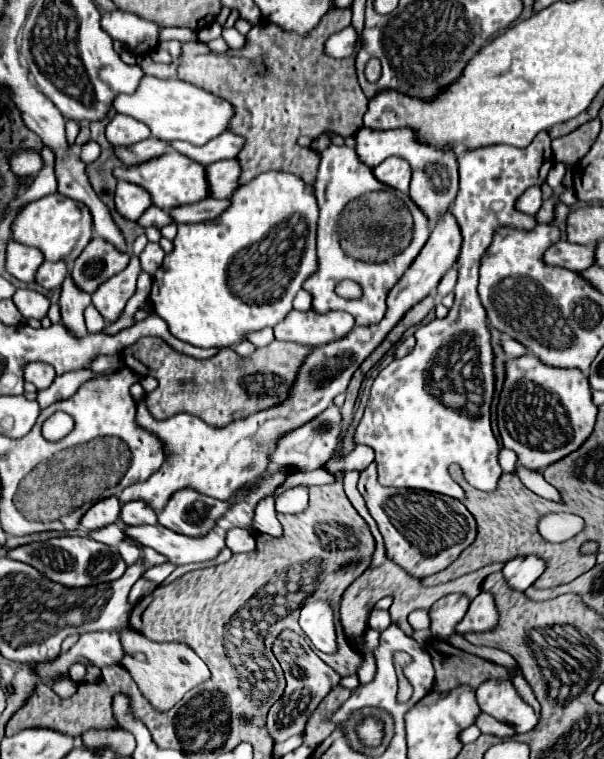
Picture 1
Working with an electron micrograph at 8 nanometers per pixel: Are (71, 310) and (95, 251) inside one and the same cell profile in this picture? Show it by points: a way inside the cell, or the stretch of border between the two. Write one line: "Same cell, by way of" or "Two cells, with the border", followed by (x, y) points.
Two cells, with the border (69, 273), (72, 277), (73, 283), (76, 283), (77, 287), (81, 288), (81, 291), (86, 291), (89, 295), (91, 295)

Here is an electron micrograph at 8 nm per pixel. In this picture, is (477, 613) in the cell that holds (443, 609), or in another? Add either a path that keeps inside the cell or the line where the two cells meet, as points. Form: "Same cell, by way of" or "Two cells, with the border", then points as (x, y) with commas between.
Two cells, with the border (455, 633), (455, 627), (460, 623), (460, 620), (463, 620), (464, 614), (468, 611), (471, 601)

